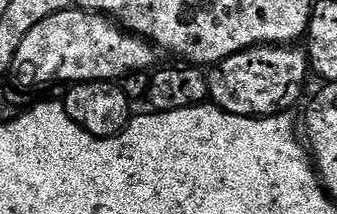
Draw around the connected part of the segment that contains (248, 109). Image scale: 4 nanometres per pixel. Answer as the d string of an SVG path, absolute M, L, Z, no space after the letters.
M259 45L249 47L247 51L238 51L220 60L208 75L208 95L217 106L234 115L253 115L265 117L275 114L278 106L290 95L290 90L308 75L307 56L301 50L293 51L290 45Z

